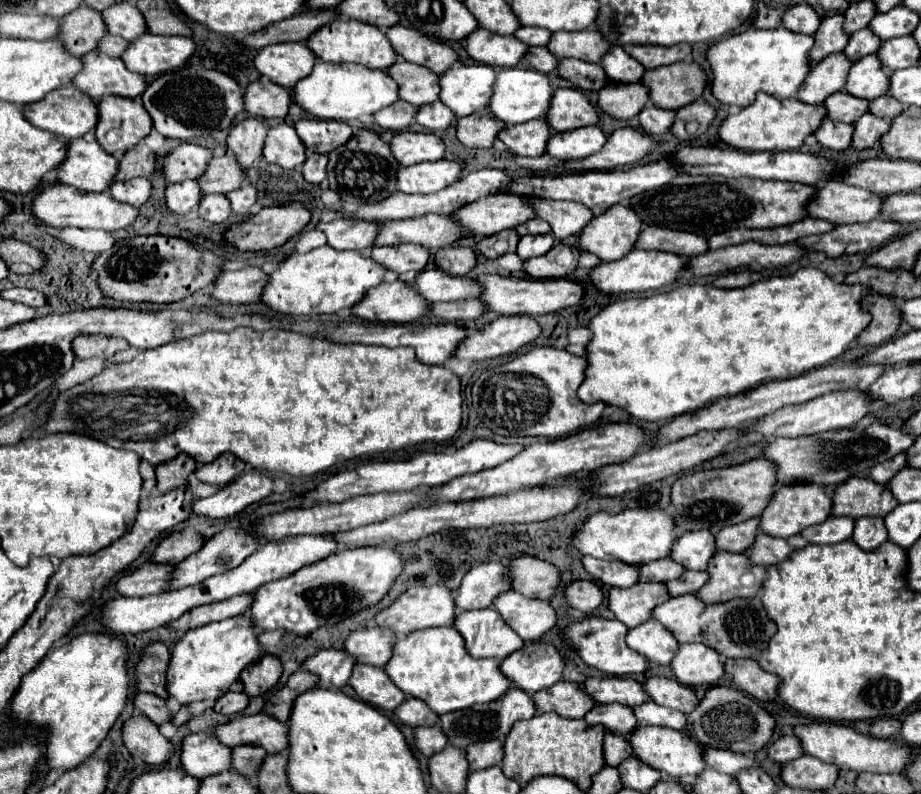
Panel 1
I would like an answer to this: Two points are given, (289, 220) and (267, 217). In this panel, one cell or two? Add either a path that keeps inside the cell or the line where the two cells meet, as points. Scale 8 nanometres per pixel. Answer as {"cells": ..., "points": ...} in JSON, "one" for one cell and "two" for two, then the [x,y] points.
{"cells":"one","points":[[272,212]]}

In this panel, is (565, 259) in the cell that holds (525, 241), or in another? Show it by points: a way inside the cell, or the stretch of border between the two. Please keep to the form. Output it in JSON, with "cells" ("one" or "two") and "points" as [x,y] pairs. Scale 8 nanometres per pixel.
{"cells":"two","points":[[524,261],[530,260],[530,258],[538,258],[538,256],[543,256],[544,254],[547,254],[555,246],[556,242]]}

